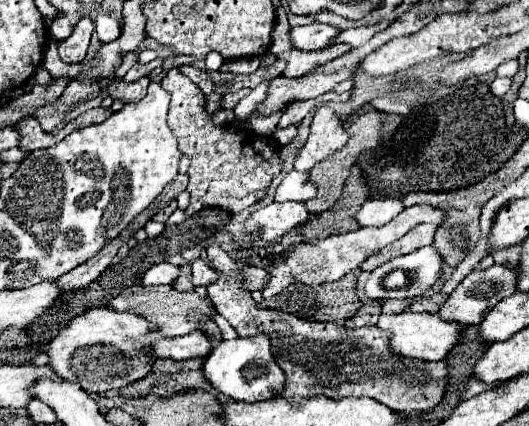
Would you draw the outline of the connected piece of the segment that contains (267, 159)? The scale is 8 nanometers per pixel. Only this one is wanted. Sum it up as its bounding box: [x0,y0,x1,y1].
[161,66,283,216]

